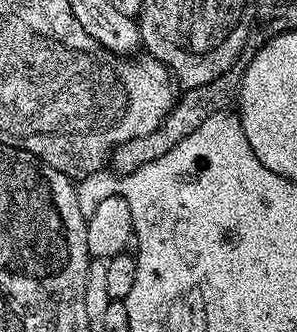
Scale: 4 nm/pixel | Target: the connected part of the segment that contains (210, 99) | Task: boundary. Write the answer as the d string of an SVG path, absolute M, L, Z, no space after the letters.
M234 69L224 71L215 81L207 81L207 85L188 88L182 94L185 96L182 99L180 96L174 102L165 120L151 133L147 133L147 137L131 137L131 141L112 148L111 167L113 163L116 174L123 176L130 175L135 169L143 169L143 165L151 165L151 161L159 161L159 157L163 157L163 153L171 153L171 149L175 149L175 145L179 145L183 137L191 137L191 133L195 133L195 129L199 129L199 125L203 125L207 117L215 117L215 113L230 110L234 106L240 85L241 71Z

